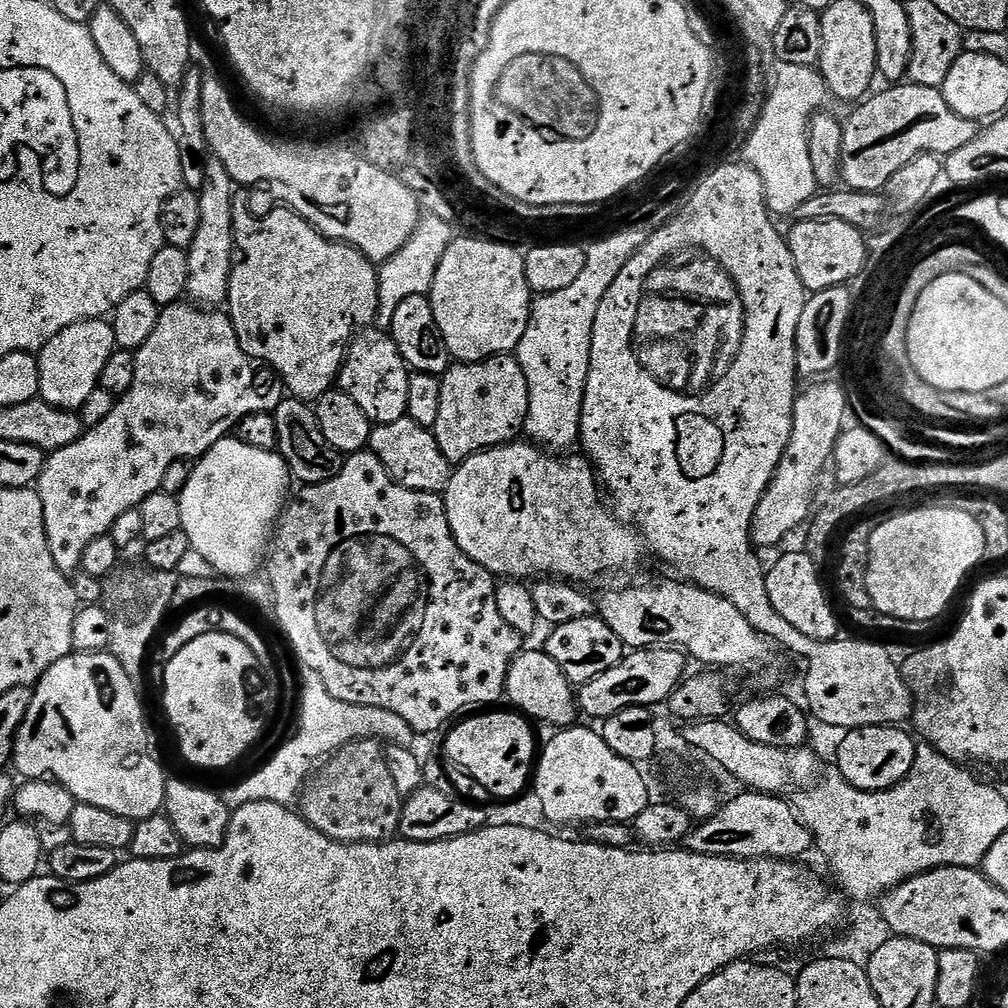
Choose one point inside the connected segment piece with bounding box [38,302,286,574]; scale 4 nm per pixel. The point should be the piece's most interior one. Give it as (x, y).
(193, 383)

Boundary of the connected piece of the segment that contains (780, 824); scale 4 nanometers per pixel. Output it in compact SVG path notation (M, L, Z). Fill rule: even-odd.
M741 791L741 796L733 800L725 799L710 819L697 823L686 841L689 852L697 852L703 856L733 856L739 860L757 860L758 858L770 858L771 860L799 861L799 856L804 856L808 851L813 851L814 841L812 832L796 815L796 809L787 799L776 794L766 792Z

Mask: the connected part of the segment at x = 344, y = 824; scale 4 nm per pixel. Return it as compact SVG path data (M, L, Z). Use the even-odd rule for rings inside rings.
M375 740L351 741L339 752L327 757L323 767L303 785L298 797L298 811L304 820L314 826L314 830L326 834L326 838L343 844L383 844L393 839L400 831L403 809L404 800L398 794L390 770L386 767L384 748Z

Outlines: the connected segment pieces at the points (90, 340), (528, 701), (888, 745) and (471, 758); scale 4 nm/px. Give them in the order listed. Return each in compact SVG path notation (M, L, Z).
M107 319L79 320L74 326L66 326L38 353L39 399L55 408L79 410L82 402L99 388L102 370L117 350L114 330Z
M522 650L516 655L508 671L504 690L507 703L512 703L509 705L523 713L529 721L541 720L542 723L549 724L552 730L571 728L577 723L578 696L574 685L566 678L566 674L562 674L558 662L554 662L554 658L542 650Z
M881 726L879 728L853 728L845 731L836 748L835 771L840 773L850 786L863 792L881 792L893 788L914 766L917 741L911 731L903 732L900 726Z
M488 710L485 716L472 714L464 718L469 720L461 719L461 724L445 738L444 752L456 770L475 782L477 789L485 788L490 795L508 800L518 795L527 784L529 787L538 744L536 748L536 740L532 737L533 725L523 715L512 710L496 711L500 710Z

